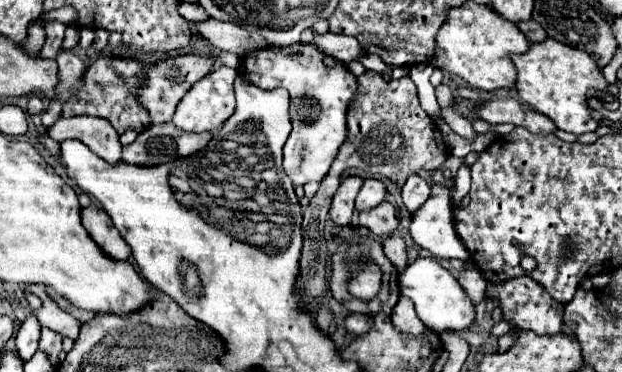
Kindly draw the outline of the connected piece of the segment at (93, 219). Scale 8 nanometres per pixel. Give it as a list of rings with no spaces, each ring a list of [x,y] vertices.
[[[90,205],[90,207],[82,209],[82,223],[84,223],[86,231],[90,233],[90,237],[98,245],[102,245],[102,249],[110,257],[114,257],[114,259],[128,259],[130,257],[130,247],[126,245],[126,241],[118,233],[118,229],[114,229],[108,213],[102,207]]]

